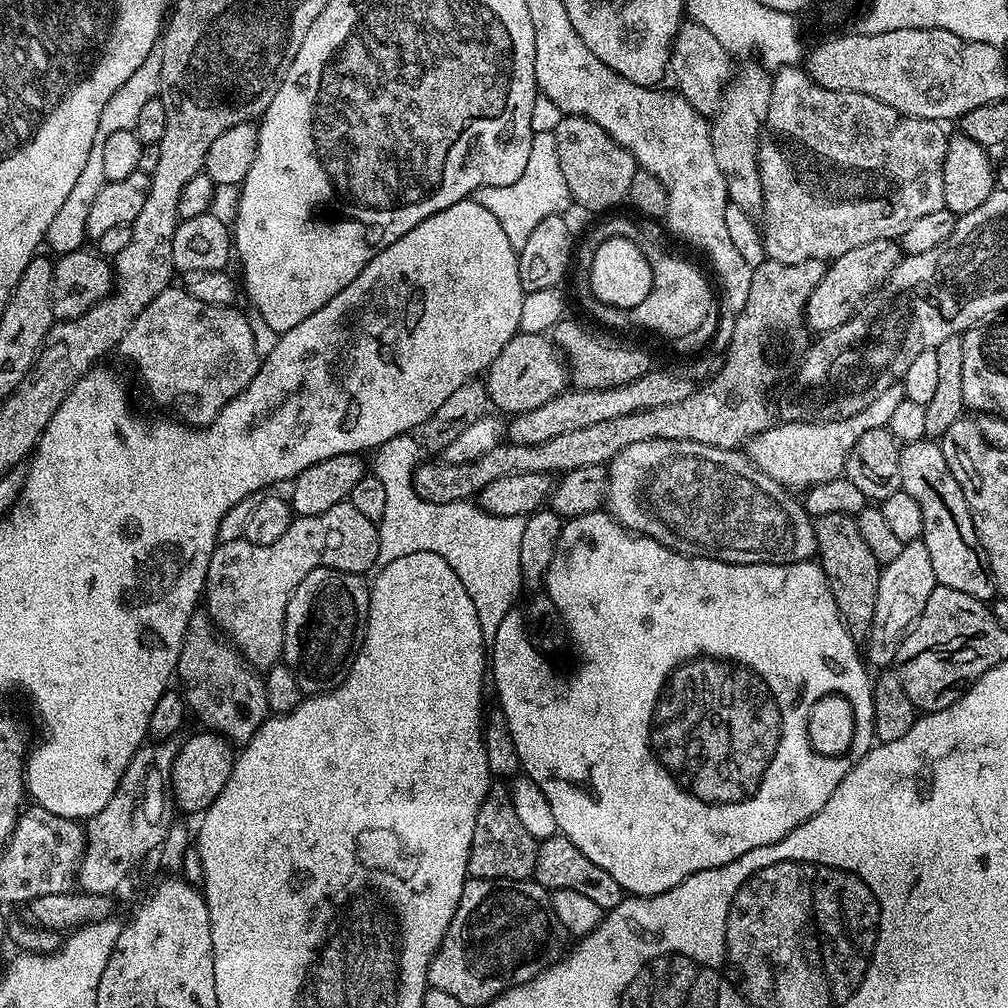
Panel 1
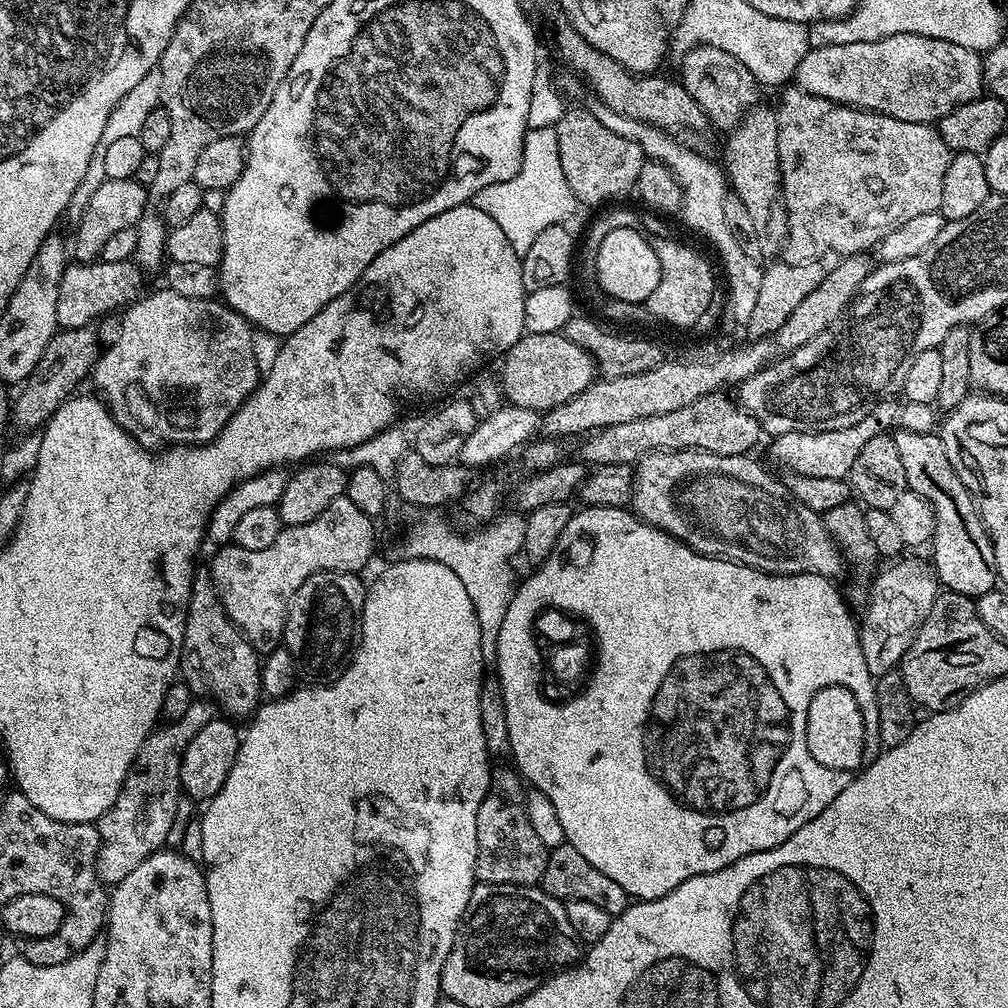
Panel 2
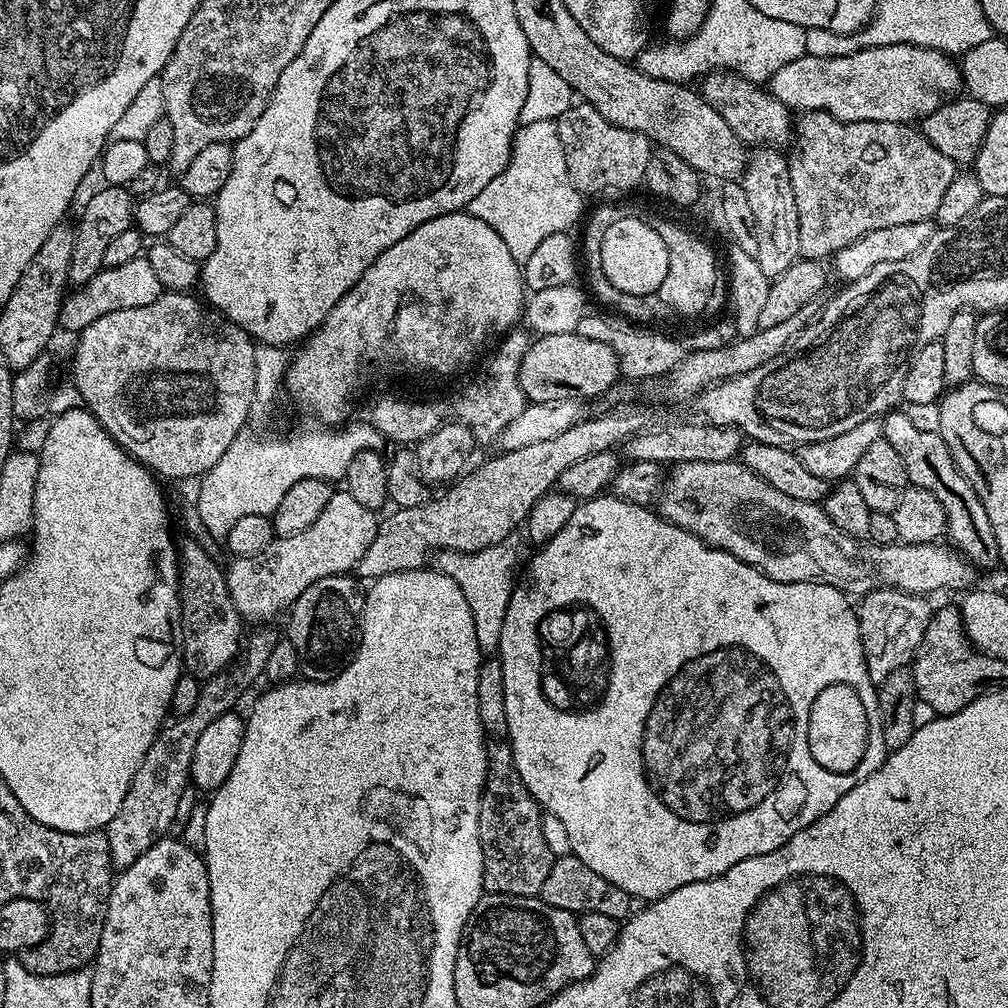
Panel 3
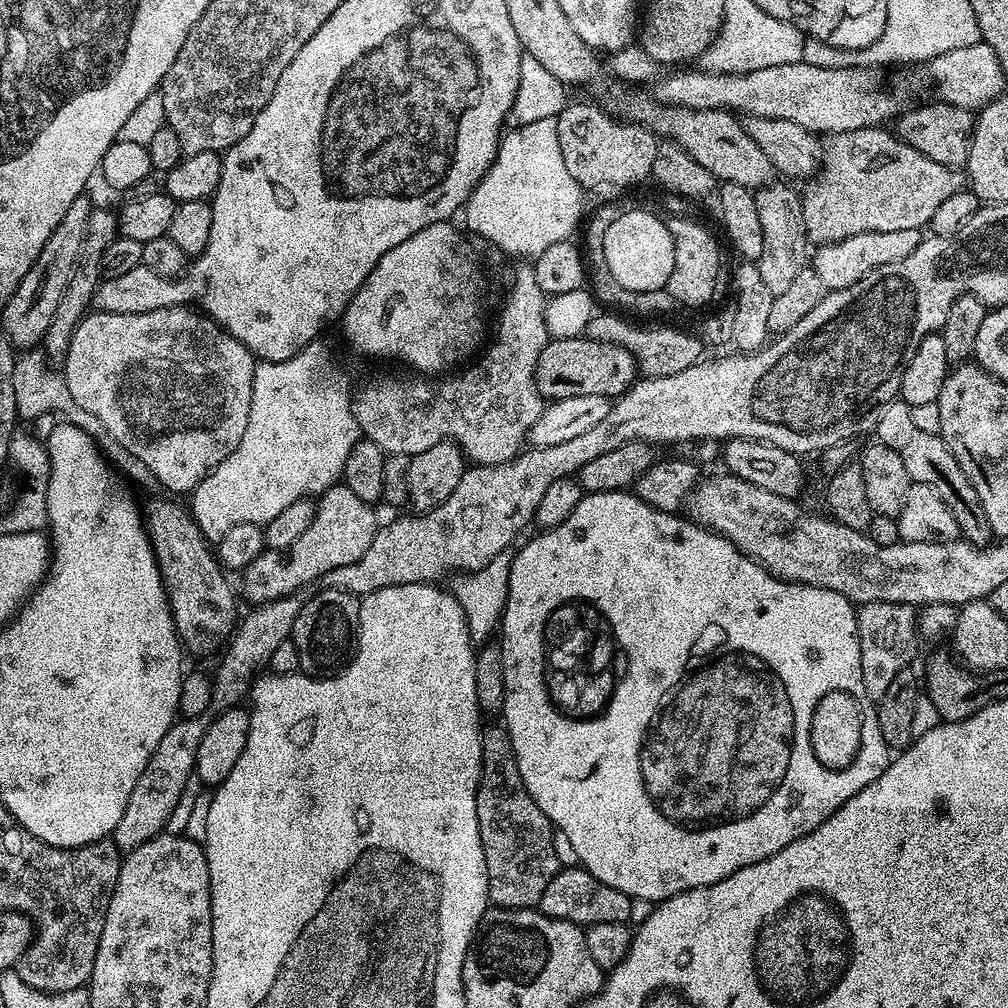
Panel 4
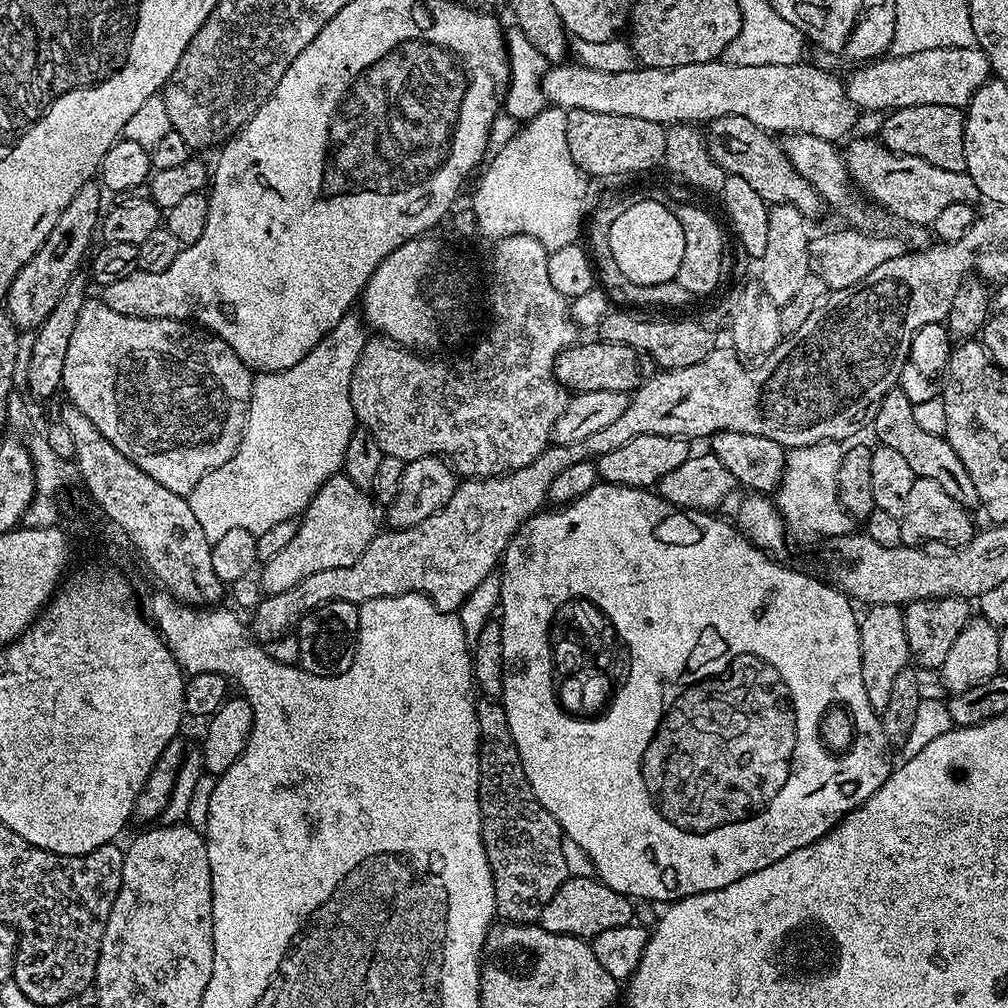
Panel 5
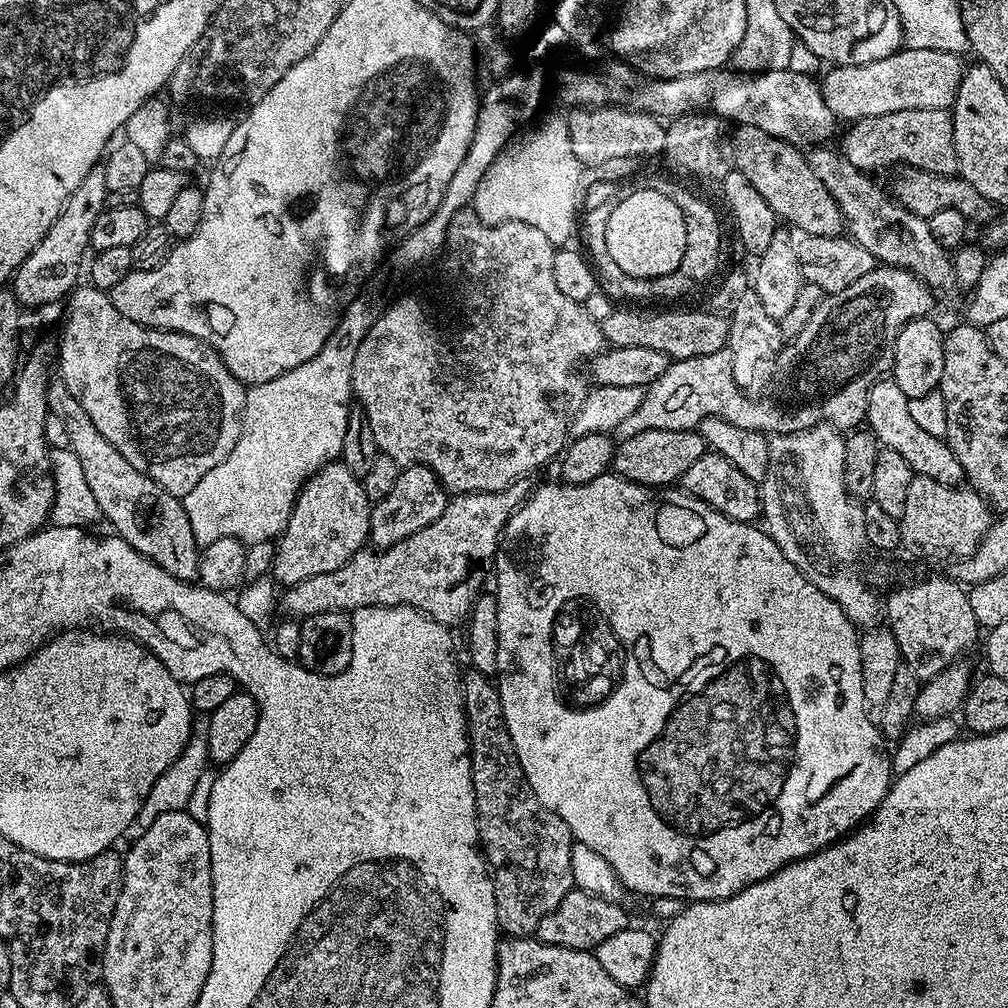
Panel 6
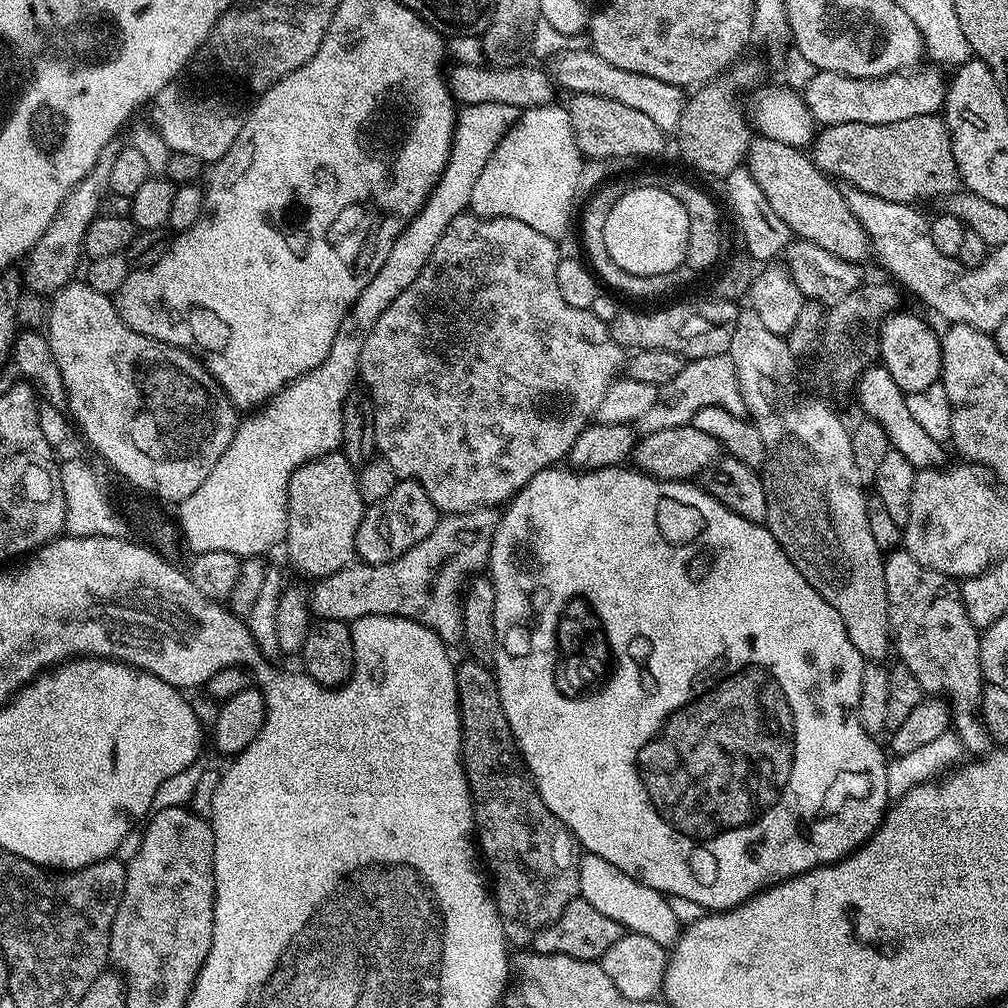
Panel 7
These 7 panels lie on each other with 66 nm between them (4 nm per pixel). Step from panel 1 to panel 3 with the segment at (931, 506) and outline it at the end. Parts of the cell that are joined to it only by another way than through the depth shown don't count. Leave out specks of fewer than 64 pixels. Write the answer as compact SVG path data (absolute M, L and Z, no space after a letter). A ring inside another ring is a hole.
M893 410L887 413L883 417L883 422L882 438L890 442L894 450L898 450L906 466L909 485L922 490L930 490L930 494L934 494L934 498L942 502L948 523L946 536L951 547L955 548L972 565L973 569L997 567L1000 564L998 542L994 542L994 526L990 526L990 518L986 518L986 506L982 506L974 486L970 486L970 482L958 470L939 432L917 430L914 422L910 422L907 411L904 410Z

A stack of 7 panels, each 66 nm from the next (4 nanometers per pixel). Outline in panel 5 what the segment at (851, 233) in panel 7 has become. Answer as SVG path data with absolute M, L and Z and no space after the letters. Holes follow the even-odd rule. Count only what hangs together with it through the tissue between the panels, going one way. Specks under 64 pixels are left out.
M723 116L711 121L707 128L708 153L725 174L744 179L751 188L758 190L760 197L769 206L789 204L805 218L813 218L812 216L819 214L822 201L820 195L816 193L816 187L806 182L806 178L802 178L802 174L798 174L794 166L790 166L790 160L786 158L781 143L773 136L773 133L754 126L750 118L737 116Z

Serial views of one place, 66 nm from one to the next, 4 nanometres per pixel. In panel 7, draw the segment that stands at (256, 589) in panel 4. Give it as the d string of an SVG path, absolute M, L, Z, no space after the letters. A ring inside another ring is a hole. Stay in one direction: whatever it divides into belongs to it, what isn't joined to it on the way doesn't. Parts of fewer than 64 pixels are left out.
M340 450L308 460L292 472L288 483L288 533L284 535L284 544L288 548L289 562L302 575L312 576L311 578L329 576L353 563L356 556L356 535L366 511L362 494L358 494L356 473L357 469Z

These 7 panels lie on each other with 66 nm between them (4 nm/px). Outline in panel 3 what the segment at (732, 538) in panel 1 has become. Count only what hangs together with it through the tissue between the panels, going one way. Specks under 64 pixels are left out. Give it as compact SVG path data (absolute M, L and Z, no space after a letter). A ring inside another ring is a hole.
M739 459L727 460L726 462L694 462L690 460L681 464L671 465L664 482L664 487L658 497L658 511L664 519L672 524L682 526L682 530L694 534L699 540L709 544L710 547L734 554L734 558L754 566L759 572L778 582L786 582L787 584L790 582L814 582L815 584L834 586L839 592L843 592L849 598L862 598L866 594L875 591L876 588L897 588L915 596L931 597L933 595L932 592L940 592L943 588L960 588L959 590L964 590L973 583L973 581L971 582L972 575L974 575L972 565L955 548L947 543L901 544L897 542L894 544L873 544L865 542L863 539L838 530L838 526L834 526L834 522L830 522L830 518L820 504L798 502L798 498L789 498L786 494L782 494L782 490L774 490L774 486L770 486L770 482L762 482L762 478L758 478L758 474L754 474L754 470L747 468Z

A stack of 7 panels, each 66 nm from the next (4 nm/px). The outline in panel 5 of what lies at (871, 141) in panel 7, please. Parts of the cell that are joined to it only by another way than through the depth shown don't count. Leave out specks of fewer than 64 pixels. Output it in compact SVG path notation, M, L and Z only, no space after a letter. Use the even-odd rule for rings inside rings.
M906 106L883 117L878 139L890 150L922 158L942 170L964 171L964 112L954 106Z

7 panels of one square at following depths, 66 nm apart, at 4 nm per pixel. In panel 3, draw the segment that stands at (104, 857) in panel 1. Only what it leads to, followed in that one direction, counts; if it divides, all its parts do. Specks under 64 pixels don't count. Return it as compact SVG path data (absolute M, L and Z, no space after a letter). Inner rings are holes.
M272 626L257 628L260 629L249 640L247 637L243 641L242 658L237 659L234 666L205 679L200 685L200 697L194 708L161 728L150 744L146 758L131 779L130 790L126 790L126 798L122 798L118 814L114 814L106 829L113 869L130 867L138 862L138 858L142 858L142 854L146 854L146 850L150 850L152 844L171 833L179 799L190 785L190 762L194 758L194 746L198 746L202 730L206 730L210 722L222 718L222 714L233 711L237 707L236 703L255 686L256 679L264 676L264 667L270 658L270 650L274 650L278 633Z

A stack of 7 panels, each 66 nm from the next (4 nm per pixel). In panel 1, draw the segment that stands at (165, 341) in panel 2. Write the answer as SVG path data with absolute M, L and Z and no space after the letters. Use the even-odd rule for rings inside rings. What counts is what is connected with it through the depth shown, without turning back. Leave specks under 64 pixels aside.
M170 286L166 290L162 290L162 294L158 294L158 298L154 298L154 302L150 302L142 314L138 314L138 318L134 318L134 322L130 326L130 330L126 330L126 334L120 340L118 352L121 352L126 359L132 363L132 368L136 371L138 379L144 383L146 391L152 395L152 400L160 408L165 408L179 423L189 426L207 426L212 423L215 416L226 406L226 402L230 402L241 392L241 390L250 383L254 378L254 374L259 370L262 363L262 357L258 354L258 350L254 350L254 334L250 334L250 322L245 313L239 312L239 307L229 306L209 306L207 302L198 302L198 298L190 298L190 294L185 292L183 287Z

